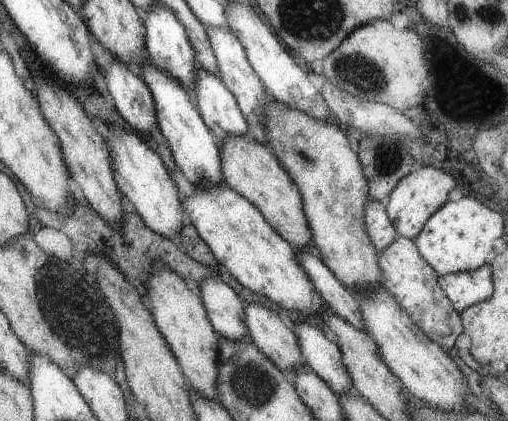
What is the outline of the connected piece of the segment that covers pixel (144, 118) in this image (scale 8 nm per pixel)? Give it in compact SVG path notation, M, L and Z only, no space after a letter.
M114 58L106 68L102 68L101 77L107 84L107 90L112 97L118 114L120 114L123 120L126 120L132 128L135 128L138 134L141 134L144 138L146 136L150 138L149 133L157 128L157 120L155 117L155 108L151 99L152 95L144 81L134 76L124 63Z

